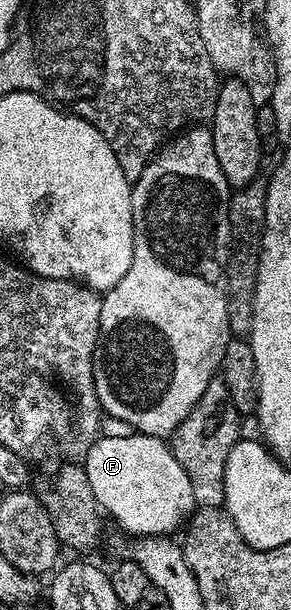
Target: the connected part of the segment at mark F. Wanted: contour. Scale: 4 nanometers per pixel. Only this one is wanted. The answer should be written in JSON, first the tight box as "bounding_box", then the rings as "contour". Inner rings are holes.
{"bounding_box":[82,432,197,537],"contour":[[[133,432],[132,434],[125,436],[124,438],[108,438],[106,436],[97,437],[98,440],[94,441],[86,452],[85,460],[82,460],[82,467],[86,471],[88,476],[88,482],[92,487],[93,495],[96,496],[96,500],[99,507],[110,517],[110,515],[116,520],[117,524],[126,532],[130,533],[133,537],[163,537],[175,533],[174,530],[179,528],[193,515],[197,509],[197,502],[195,500],[194,493],[192,492],[191,480],[188,479],[188,474],[184,471],[182,465],[176,460],[173,449],[169,446],[169,443],[165,439],[158,437],[152,437],[150,434],[139,434]]]}

